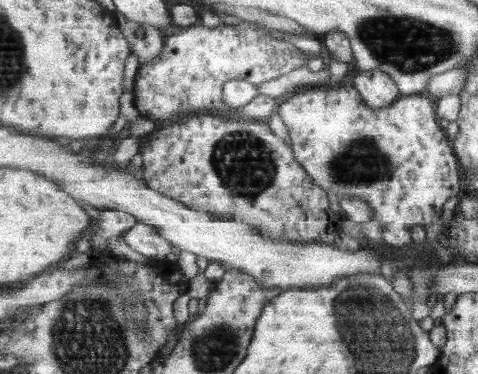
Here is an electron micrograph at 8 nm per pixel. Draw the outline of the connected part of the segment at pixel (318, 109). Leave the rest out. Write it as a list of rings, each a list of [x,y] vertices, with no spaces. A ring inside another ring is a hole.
[[[353,86],[294,93],[276,110],[289,130],[297,161],[305,166],[314,182],[338,197],[360,197],[370,203],[384,223],[382,248],[402,250],[414,245],[412,228],[438,222],[448,198],[462,190],[460,162],[440,126],[436,100],[429,95],[403,95],[386,108],[370,108]]]

